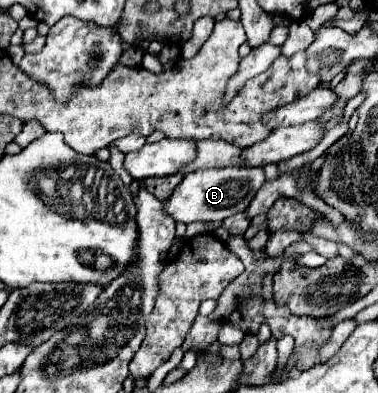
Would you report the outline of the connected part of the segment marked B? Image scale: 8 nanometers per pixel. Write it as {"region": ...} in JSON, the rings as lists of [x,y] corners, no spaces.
{"region":[[[223,167],[223,169],[201,169],[183,177],[175,193],[165,201],[165,211],[183,223],[191,221],[223,221],[235,213],[241,213],[253,201],[253,195],[265,183],[261,167]]]}

